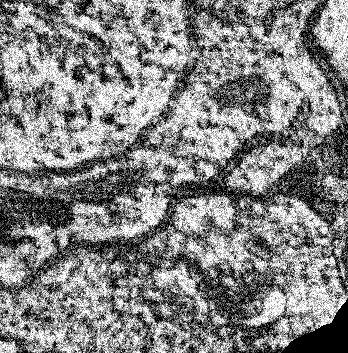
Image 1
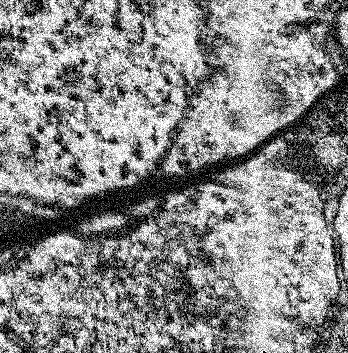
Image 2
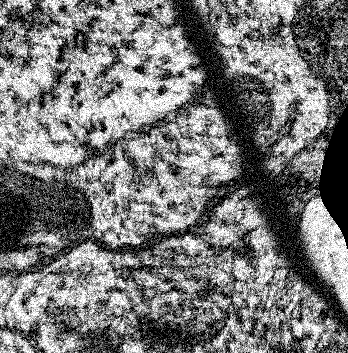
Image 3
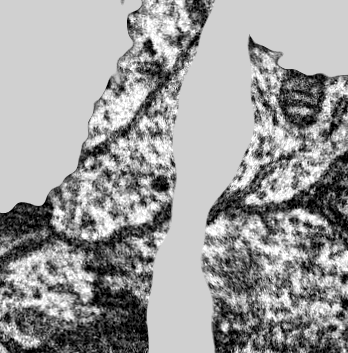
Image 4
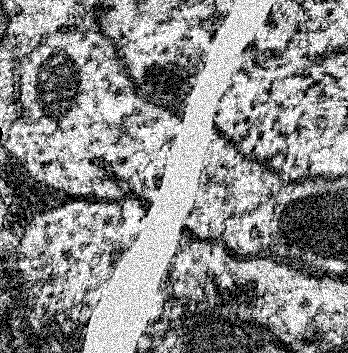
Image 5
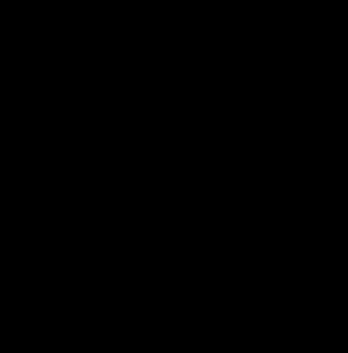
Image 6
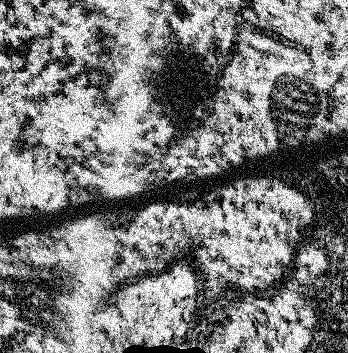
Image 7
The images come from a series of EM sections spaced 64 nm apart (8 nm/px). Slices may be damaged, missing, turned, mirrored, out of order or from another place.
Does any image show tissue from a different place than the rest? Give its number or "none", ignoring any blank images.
none

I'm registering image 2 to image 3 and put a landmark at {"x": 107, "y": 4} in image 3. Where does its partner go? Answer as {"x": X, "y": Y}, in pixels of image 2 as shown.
{"x": 95, "y": 40}

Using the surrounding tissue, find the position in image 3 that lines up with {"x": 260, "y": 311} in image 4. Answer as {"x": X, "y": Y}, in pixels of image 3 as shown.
{"x": 248, "y": 289}

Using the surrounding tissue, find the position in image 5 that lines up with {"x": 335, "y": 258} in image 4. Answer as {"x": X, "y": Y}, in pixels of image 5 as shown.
{"x": 28, "y": 254}

